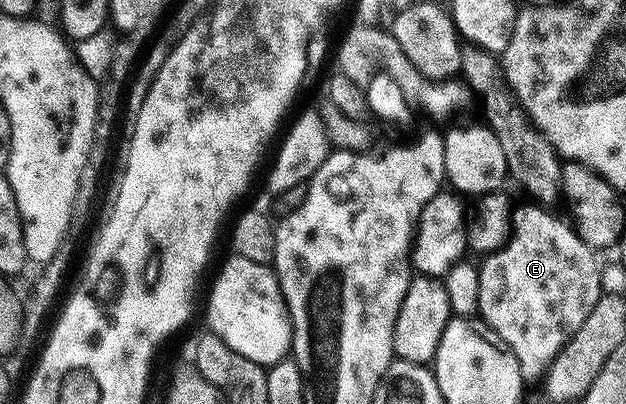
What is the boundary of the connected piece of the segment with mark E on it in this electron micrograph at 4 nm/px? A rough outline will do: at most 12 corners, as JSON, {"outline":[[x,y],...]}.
{"outline":[[536,202],[479,264],[526,381],[595,310],[598,253]]}

